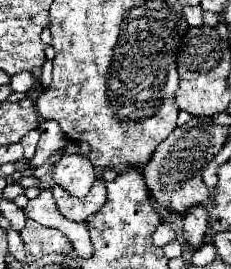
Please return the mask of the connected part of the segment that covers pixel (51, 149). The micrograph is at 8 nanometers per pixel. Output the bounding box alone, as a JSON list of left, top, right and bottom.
[29,121,67,167]

